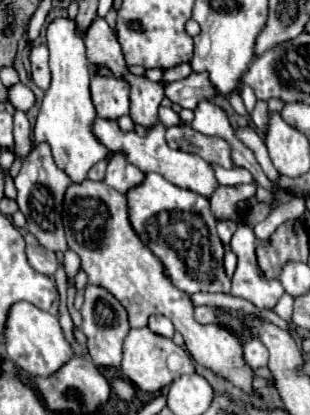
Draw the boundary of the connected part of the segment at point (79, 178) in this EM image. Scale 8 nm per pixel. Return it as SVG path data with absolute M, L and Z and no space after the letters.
M56 19L48 27L48 49L50 49L50 71L52 83L40 105L40 113L34 125L34 145L46 141L52 147L54 163L70 177L72 183L82 183L94 163L108 155L108 149L96 139L92 125L96 109L90 99L90 73L88 59L84 53L82 35L76 31L72 19Z

